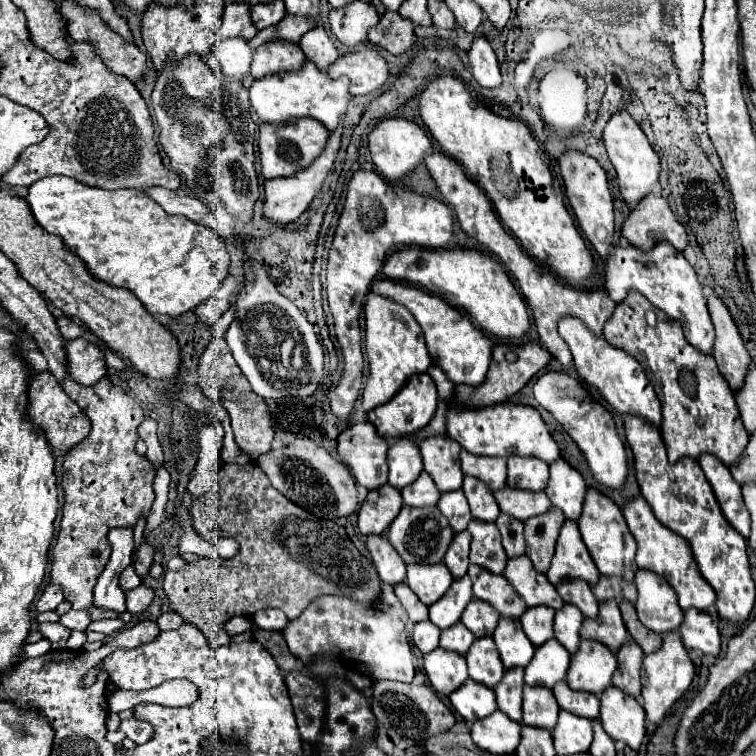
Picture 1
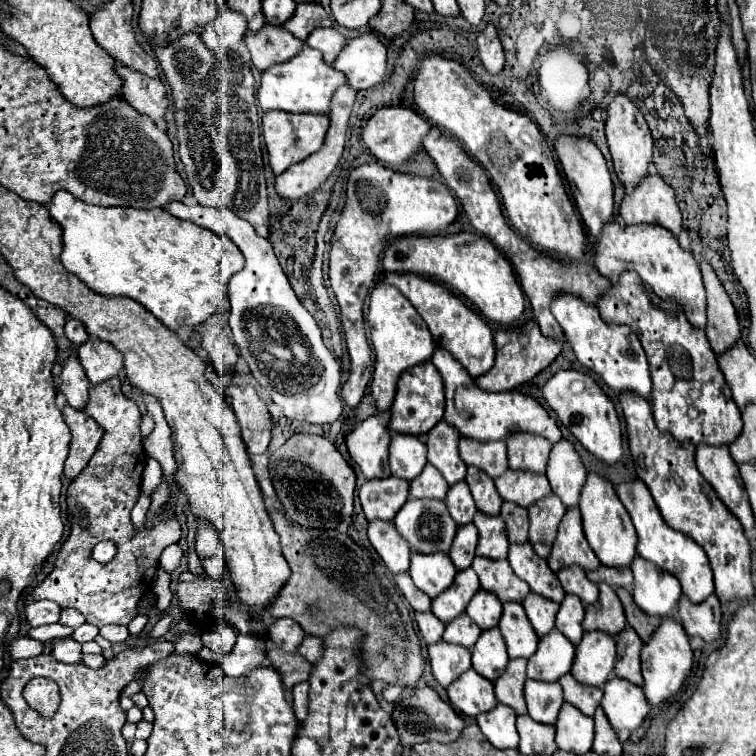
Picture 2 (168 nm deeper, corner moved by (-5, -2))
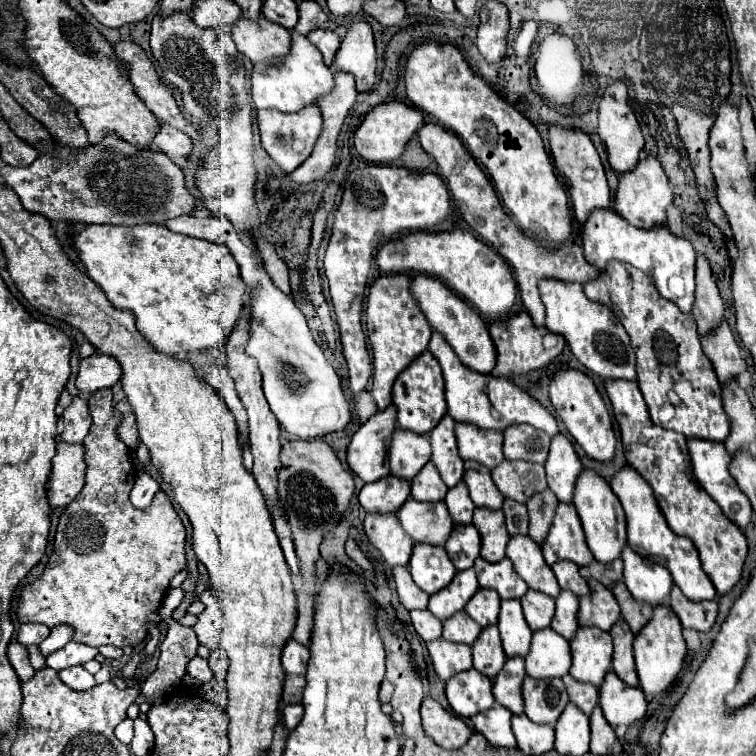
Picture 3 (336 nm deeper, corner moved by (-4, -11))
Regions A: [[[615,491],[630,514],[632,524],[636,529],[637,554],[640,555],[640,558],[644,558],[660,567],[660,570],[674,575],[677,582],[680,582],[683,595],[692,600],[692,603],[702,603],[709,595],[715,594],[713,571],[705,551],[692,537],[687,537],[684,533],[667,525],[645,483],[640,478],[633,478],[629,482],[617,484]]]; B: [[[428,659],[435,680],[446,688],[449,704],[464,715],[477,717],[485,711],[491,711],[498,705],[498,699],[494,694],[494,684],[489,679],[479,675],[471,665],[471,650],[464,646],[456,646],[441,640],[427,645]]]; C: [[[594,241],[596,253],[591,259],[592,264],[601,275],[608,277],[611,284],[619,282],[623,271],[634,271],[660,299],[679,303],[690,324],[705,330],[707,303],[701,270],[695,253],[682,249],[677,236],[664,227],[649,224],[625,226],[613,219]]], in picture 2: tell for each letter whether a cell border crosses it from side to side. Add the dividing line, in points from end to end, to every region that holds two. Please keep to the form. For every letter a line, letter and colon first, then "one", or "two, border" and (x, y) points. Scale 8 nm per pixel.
A: one
B: two, border (471, 668), (468, 668), (446, 688)
C: one

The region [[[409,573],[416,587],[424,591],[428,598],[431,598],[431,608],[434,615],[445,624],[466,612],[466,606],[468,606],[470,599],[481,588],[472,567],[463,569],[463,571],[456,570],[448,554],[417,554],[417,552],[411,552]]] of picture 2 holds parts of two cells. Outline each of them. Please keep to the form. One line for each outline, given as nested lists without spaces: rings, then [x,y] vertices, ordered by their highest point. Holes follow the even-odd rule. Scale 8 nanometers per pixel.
[[[411,552],[409,573],[418,589],[433,600],[455,582],[456,567],[448,554]]]
[[[471,566],[463,571],[457,570],[455,582],[452,582],[447,591],[443,591],[443,594],[437,595],[431,600],[434,615],[442,623],[446,624],[452,621],[458,615],[466,612],[466,606],[468,606],[470,599],[480,588],[478,577]]]

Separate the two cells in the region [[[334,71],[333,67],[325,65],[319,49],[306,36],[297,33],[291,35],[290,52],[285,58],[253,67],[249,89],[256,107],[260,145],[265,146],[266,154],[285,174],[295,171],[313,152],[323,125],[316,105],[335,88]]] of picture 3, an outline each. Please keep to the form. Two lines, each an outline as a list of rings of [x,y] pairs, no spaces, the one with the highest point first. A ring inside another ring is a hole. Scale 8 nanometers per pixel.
[[[292,33],[290,52],[285,58],[274,63],[255,64],[253,67],[249,89],[256,112],[273,109],[292,114],[317,105],[322,96],[328,96],[335,88],[334,71],[333,67],[325,65],[319,49],[311,44],[306,36]]]
[[[316,105],[303,108],[302,111],[292,114],[273,111],[273,109],[258,110],[256,119],[260,132],[260,145],[265,146],[266,154],[285,174],[295,171],[311,156],[313,147],[322,132],[322,114]]]

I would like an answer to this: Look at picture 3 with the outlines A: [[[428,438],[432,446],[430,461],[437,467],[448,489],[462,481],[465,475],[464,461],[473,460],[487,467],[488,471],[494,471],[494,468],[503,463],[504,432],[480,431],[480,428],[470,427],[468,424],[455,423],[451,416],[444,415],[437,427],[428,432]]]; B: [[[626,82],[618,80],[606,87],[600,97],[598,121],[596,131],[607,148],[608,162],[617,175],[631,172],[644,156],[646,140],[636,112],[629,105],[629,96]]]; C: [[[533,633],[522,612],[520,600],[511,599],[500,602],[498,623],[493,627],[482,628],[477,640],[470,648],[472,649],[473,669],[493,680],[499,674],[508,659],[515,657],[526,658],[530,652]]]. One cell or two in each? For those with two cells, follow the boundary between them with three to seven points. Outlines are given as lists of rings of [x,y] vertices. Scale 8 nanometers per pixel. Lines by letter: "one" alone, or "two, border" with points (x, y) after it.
A: two, border (456, 423), (454, 425), (456, 446), (458, 455), (464, 460)
B: one
C: two, border (497, 625), (501, 645), (508, 658)

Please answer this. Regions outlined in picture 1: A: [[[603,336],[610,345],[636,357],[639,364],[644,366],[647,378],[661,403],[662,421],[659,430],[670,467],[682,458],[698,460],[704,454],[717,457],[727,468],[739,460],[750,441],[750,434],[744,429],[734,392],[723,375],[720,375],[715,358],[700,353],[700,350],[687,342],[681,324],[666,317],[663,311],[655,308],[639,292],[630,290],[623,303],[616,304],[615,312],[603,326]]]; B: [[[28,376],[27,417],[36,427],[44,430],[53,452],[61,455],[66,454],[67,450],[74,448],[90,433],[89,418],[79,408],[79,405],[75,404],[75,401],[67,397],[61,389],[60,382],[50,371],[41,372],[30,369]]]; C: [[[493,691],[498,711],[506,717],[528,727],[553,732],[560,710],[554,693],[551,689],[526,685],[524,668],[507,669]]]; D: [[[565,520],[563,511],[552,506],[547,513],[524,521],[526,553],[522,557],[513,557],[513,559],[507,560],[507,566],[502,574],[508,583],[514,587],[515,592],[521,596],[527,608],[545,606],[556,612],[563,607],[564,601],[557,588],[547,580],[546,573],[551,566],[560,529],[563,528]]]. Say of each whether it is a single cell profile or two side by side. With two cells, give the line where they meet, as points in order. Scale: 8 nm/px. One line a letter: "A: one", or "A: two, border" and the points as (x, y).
A: one
B: one
C: two, border (525, 683), (522, 688), (522, 721)
D: two, border (526, 554), (532, 566), (545, 574)

